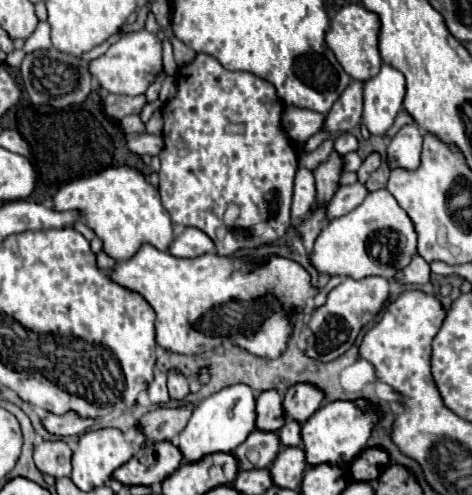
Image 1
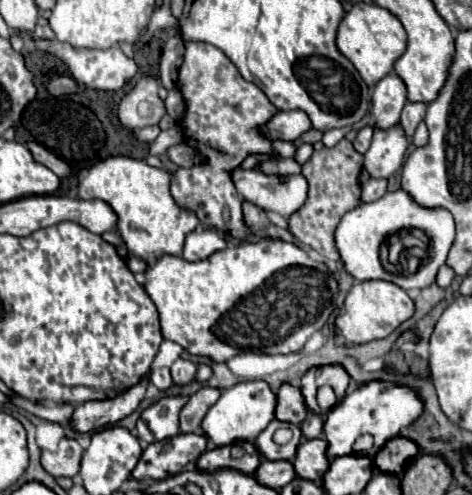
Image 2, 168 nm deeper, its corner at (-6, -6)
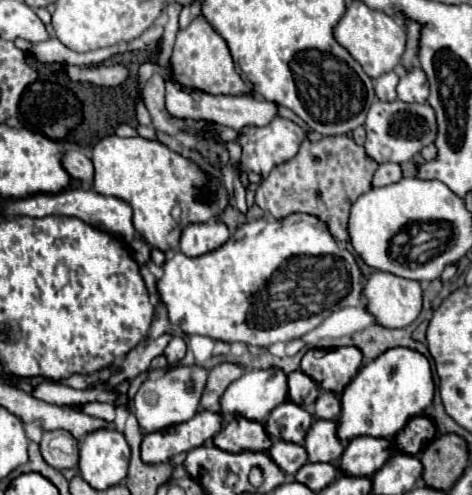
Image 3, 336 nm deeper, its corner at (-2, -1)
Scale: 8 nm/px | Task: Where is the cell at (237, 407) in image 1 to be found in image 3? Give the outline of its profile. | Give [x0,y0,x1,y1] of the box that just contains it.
[220,368,288,422]

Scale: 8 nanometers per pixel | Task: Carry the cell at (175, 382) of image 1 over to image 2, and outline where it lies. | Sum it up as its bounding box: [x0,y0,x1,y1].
[170,359,196,385]

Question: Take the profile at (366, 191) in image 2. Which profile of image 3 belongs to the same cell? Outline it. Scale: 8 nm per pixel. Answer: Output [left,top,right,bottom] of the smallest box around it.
[372,162,402,186]

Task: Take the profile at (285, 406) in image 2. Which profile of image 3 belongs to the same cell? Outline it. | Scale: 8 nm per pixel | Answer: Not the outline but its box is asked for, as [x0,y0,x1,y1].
[288,370,320,408]

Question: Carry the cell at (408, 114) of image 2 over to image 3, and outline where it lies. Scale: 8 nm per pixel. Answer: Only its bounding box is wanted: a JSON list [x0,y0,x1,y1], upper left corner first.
[396,66,430,102]

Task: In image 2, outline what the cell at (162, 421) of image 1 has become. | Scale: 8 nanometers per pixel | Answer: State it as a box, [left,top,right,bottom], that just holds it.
[180,387,220,433]

